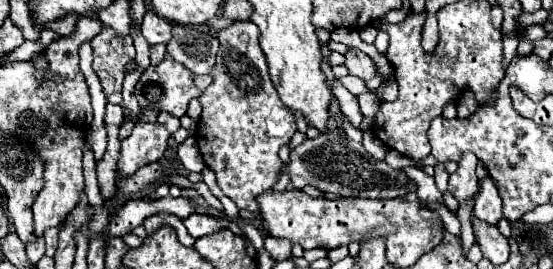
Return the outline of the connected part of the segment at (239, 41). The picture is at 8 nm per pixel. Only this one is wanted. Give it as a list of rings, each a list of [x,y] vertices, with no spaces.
[[[251,20],[233,22],[219,30],[217,38],[221,46],[217,64],[213,72],[209,72],[213,82],[199,98],[203,114],[195,130],[195,140],[205,164],[215,172],[221,192],[229,196],[237,208],[257,212],[255,196],[273,188],[283,164],[277,152],[297,132],[297,124],[293,112],[281,104],[269,80],[269,66],[259,46],[261,32],[257,24]]]

